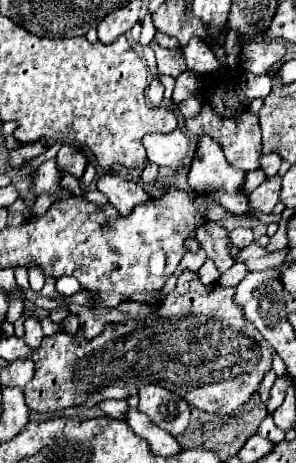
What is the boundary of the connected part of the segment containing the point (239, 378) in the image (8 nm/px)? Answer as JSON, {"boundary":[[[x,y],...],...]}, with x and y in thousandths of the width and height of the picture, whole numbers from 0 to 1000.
{"boundary":[[[628,587],[601,600],[601,618],[568,635],[568,644],[534,657],[534,670],[493,687],[432,691],[419,700],[365,700],[345,726],[318,734],[284,734],[277,713],[257,726],[169,726],[142,739],[142,760],[115,756],[122,808],[108,825],[81,838],[88,877],[142,898],[196,894],[236,877],[311,881],[365,860],[432,860],[432,851],[466,851],[466,829],[514,825],[601,847],[635,873],[696,890],[784,890],[824,873],[878,834],[892,808],[919,795],[919,752],[885,734],[885,721],[845,700],[818,665],[791,652],[797,622],[757,622],[736,609],[689,618],[662,587]]]}

